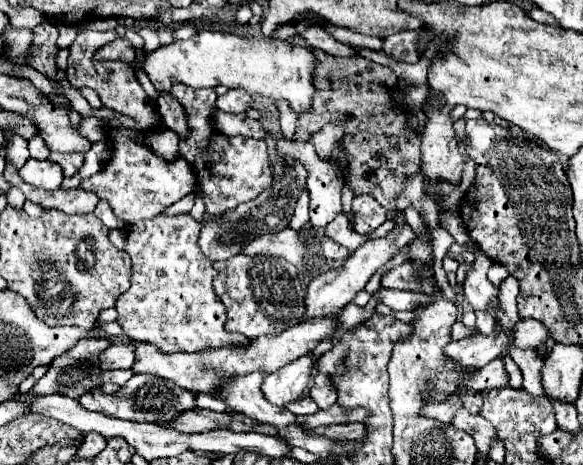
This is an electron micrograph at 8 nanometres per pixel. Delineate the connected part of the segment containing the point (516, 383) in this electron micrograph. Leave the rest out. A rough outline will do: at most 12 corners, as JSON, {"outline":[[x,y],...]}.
{"outline":[[504,356],[504,368],[510,376],[510,386],[520,388],[522,372],[510,356]]}

